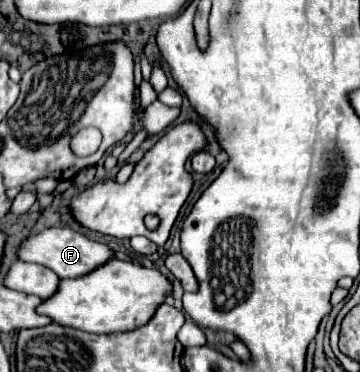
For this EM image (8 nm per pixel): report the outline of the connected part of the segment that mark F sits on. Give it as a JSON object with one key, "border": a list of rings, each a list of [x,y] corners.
{"border":[[[57,227],[57,229],[45,229],[37,235],[29,235],[19,249],[21,261],[31,261],[31,263],[41,263],[49,269],[53,269],[61,279],[75,279],[91,273],[93,269],[99,269],[101,265],[109,263],[115,259],[115,251],[109,245],[91,241],[89,237],[67,229],[67,227]]]}

